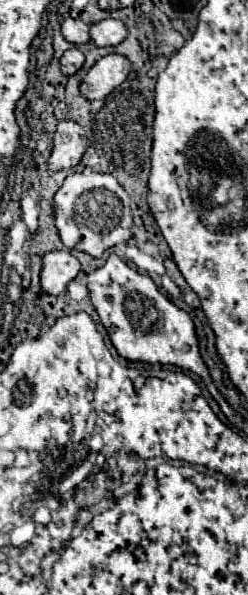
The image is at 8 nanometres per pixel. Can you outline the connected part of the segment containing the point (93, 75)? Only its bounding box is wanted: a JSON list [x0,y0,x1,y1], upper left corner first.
[80,54,130,100]

